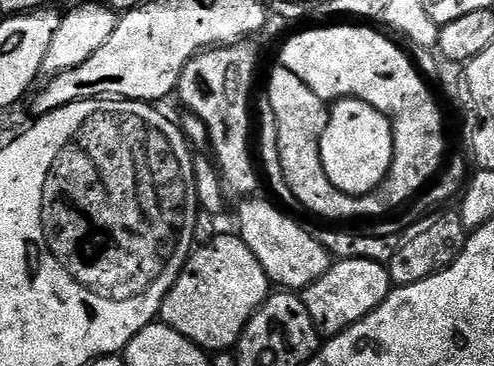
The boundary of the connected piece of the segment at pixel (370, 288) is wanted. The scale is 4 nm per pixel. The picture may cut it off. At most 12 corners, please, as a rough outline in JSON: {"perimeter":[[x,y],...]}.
{"perimeter":[[336,259],[301,299],[320,337],[344,332],[391,293],[387,265]]}

